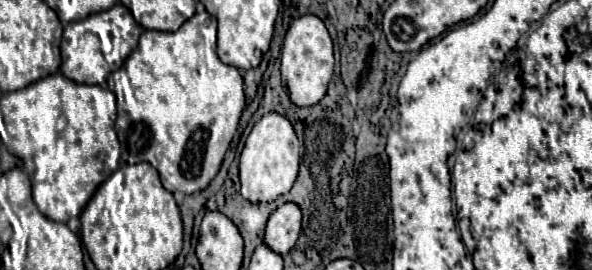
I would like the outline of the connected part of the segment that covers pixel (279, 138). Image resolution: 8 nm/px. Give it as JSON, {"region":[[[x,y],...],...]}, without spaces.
{"region":[[[279,113],[263,115],[251,129],[245,147],[239,157],[239,175],[241,175],[241,195],[251,203],[271,203],[279,195],[289,193],[297,179],[301,163],[299,141],[289,119]]]}

